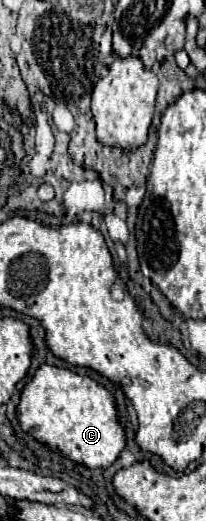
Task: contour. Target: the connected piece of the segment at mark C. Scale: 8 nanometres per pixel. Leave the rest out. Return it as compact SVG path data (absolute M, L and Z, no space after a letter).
M43 363L37 369L37 373L33 375L33 379L25 385L17 413L19 413L19 423L21 423L23 431L29 431L37 441L47 443L53 449L59 449L63 455L71 457L77 463L83 463L89 469L109 467L111 463L117 461L121 451L127 447L125 427L119 423L113 393L105 385L97 383L95 379L91 379L87 375L79 375L65 367L55 367L55 365Z

